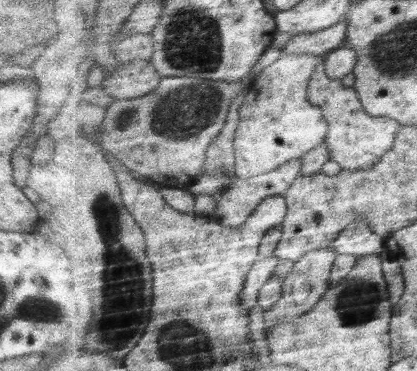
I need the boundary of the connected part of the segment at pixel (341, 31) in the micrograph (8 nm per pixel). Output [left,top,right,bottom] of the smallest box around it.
[284,19,349,55]

